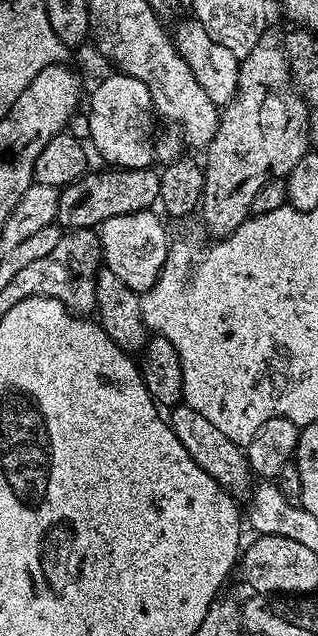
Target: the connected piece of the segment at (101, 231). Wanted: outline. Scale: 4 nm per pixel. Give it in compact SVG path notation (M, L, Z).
M145 209L130 215L115 215L97 230L96 240L105 268L110 269L112 275L120 279L120 283L124 283L139 295L156 284L170 253L172 238L166 234L165 223L167 224L154 209Z

